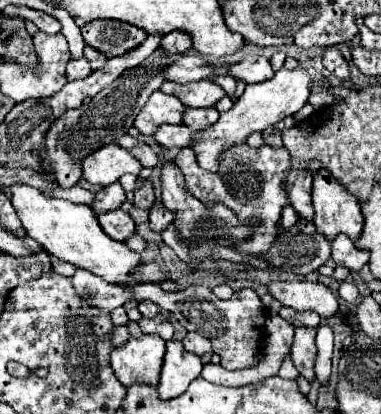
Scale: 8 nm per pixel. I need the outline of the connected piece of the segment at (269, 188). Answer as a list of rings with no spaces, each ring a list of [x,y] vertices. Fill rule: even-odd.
[[[261,146],[261,148],[227,148],[219,154],[219,170],[207,172],[197,164],[195,152],[181,150],[175,158],[175,164],[185,176],[185,188],[195,198],[203,202],[221,202],[231,208],[239,220],[251,224],[251,220],[261,220],[255,226],[253,238],[241,244],[241,250],[247,254],[261,254],[269,248],[271,240],[277,234],[277,222],[281,218],[283,206],[289,202],[285,192],[285,176],[289,170],[289,152],[285,148]]]

